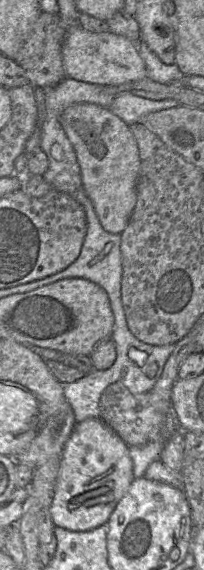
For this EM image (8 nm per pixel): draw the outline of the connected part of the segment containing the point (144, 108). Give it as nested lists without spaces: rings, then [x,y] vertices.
[[[124,92],[114,98],[108,109],[131,126],[141,122],[141,119],[151,112],[173,108],[178,105],[180,103],[173,99],[152,100],[130,92]]]

